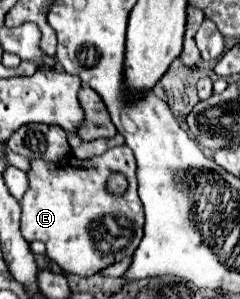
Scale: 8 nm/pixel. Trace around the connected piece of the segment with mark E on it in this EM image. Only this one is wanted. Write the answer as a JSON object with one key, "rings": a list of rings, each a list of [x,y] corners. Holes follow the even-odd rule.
{"rings":[[[114,147],[106,153],[80,161],[74,155],[64,155],[62,161],[42,161],[32,159],[28,169],[28,191],[22,199],[22,235],[26,241],[42,241],[46,245],[46,253],[52,261],[56,261],[66,273],[90,277],[96,275],[100,269],[122,261],[124,257],[130,257],[134,249],[142,241],[144,231],[144,209],[142,201],[138,197],[138,185],[136,185],[136,163],[130,147]],[[120,171],[128,177],[130,187],[122,197],[110,195],[104,191],[104,183],[110,177],[110,173]]]}

